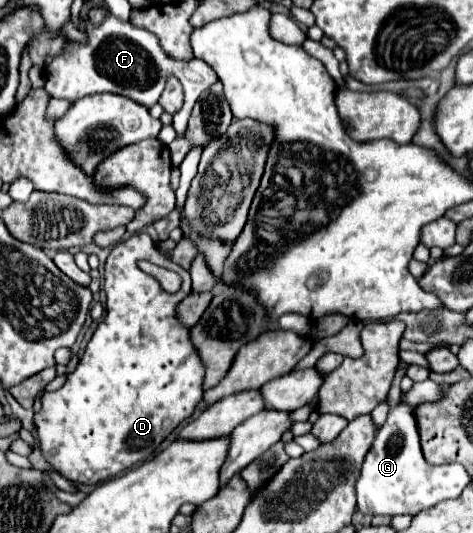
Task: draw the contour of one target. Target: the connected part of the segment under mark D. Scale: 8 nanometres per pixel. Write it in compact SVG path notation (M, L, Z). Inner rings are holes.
M135 234L113 246L105 262L105 294L107 294L107 316L99 322L95 334L87 342L83 358L77 368L67 374L67 382L57 392L43 394L43 408L35 412L37 440L43 448L45 460L67 480L79 484L99 484L115 478L123 470L145 462L155 456L155 448L185 420L193 414L197 404L203 400L203 376L205 364L199 358L197 348L191 342L191 328L177 318L177 304L189 292L189 272L179 264L165 258L151 240L149 234ZM139 260L149 260L157 266L175 270L181 274L181 290L169 294L161 284L137 268Z

